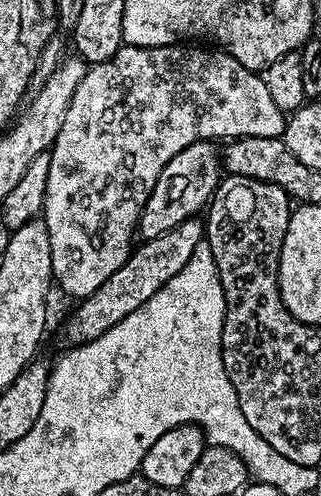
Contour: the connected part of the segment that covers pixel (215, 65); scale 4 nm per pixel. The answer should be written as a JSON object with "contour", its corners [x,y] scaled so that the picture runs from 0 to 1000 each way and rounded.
{"contour":[[[377,91],[368,107],[315,127],[277,133],[274,145],[255,155],[243,179],[231,179],[231,196],[218,196],[218,212],[193,236],[193,252],[181,260],[181,276],[162,286],[146,306],[156,317],[156,349],[143,355],[143,405],[131,440],[143,462],[156,470],[156,518],[162,520],[162,560],[178,581],[190,579],[212,595],[227,595],[227,605],[265,603],[343,550],[380,542],[399,516],[417,504],[417,488],[430,474],[436,456],[436,431],[467,397],[467,381],[480,381],[480,365],[492,365],[492,349],[517,341],[517,325],[567,300],[579,300],[598,288],[626,284],[695,284],[720,282],[751,272],[854,272],[882,274],[885,250],[891,246],[888,226],[854,212],[838,181],[829,179],[829,163],[819,149],[766,139],[726,111],[695,99],[657,99],[623,95],[636,91],[539,91],[530,95],[402,95]]]}

